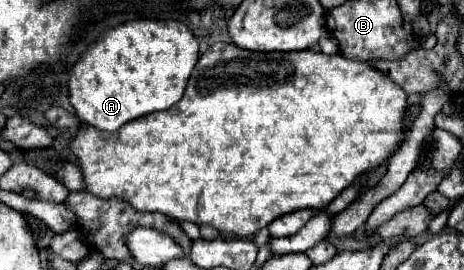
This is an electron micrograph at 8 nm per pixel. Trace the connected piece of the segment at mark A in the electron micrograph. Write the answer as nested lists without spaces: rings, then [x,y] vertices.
[[[141,18],[109,29],[75,63],[69,75],[69,101],[79,119],[115,133],[125,123],[175,105],[199,59],[199,43],[185,23]]]

